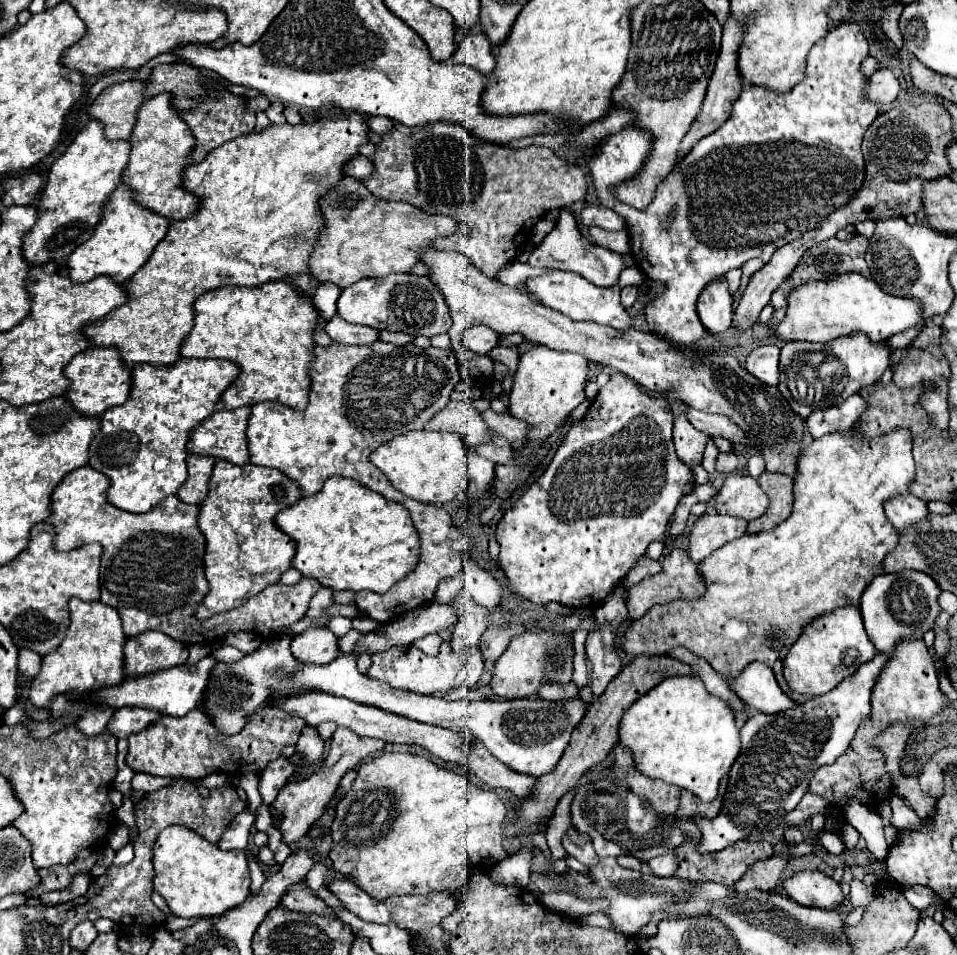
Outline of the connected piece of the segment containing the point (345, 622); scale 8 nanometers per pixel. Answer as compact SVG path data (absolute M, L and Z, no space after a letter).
M332 616L330 622L328 622L324 628L330 630L332 634L336 634L336 636L344 636L344 634L352 628L352 624L350 624L350 618L344 618L344 616Z

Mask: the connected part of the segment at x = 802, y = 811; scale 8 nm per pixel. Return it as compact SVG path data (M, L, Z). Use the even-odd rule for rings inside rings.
M806 794L802 800L800 800L800 806L796 806L796 810L792 810L792 814L788 814L788 818L784 818L786 822L786 828L796 828L796 826L802 826L806 820L810 820L814 814L826 814L826 810L830 808L830 804L816 796L816 794Z

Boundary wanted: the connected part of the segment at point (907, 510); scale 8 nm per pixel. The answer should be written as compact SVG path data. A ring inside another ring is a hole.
M908 494L894 500L888 500L884 504L884 510L888 514L888 520L896 528L896 532L904 532L908 526L914 526L916 522L922 522L928 518L928 506L920 498Z

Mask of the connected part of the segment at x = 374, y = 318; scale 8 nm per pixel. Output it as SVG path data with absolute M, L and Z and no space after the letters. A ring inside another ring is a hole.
M390 274L384 278L362 278L360 282L354 282L352 286L344 288L338 298L338 314L352 324L364 324L378 330L402 330L412 336L436 336L442 332L448 332L452 326L452 316L448 314L448 304L444 302L444 296L436 286L432 286L432 280L428 276L416 276L416 274Z

